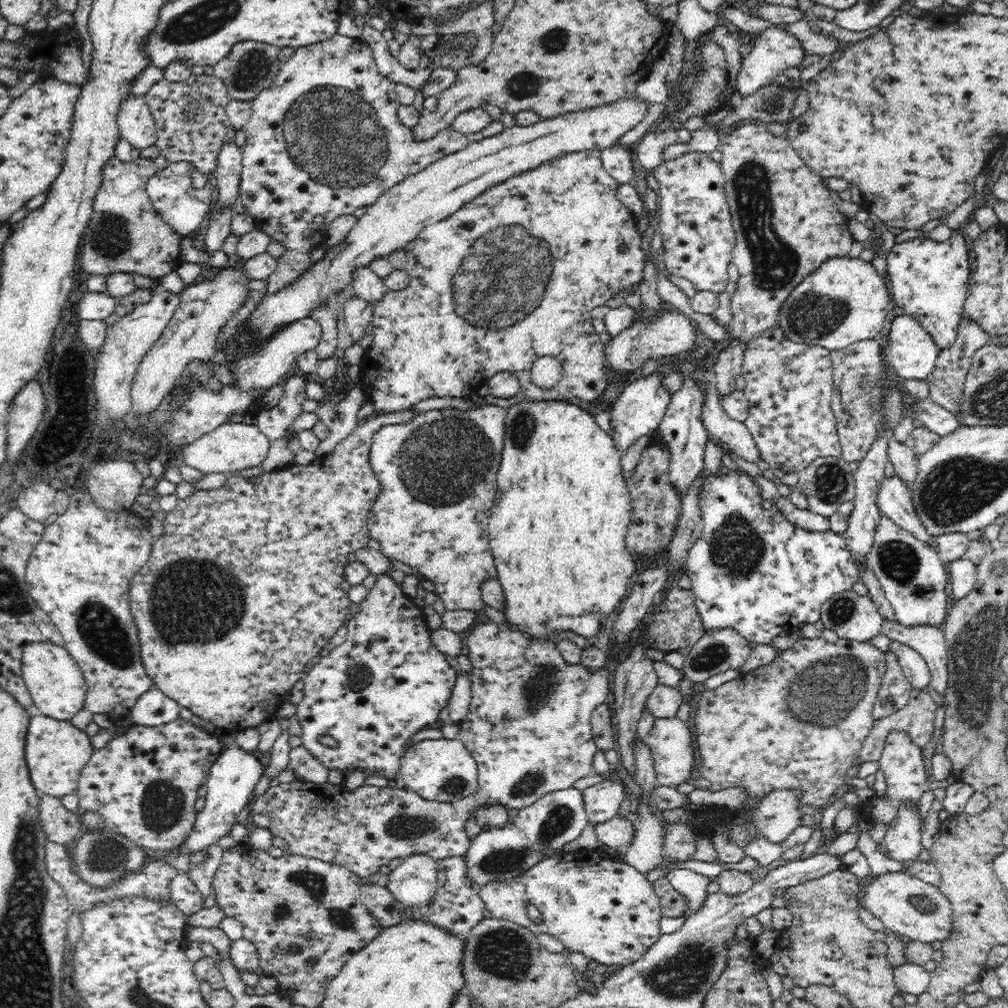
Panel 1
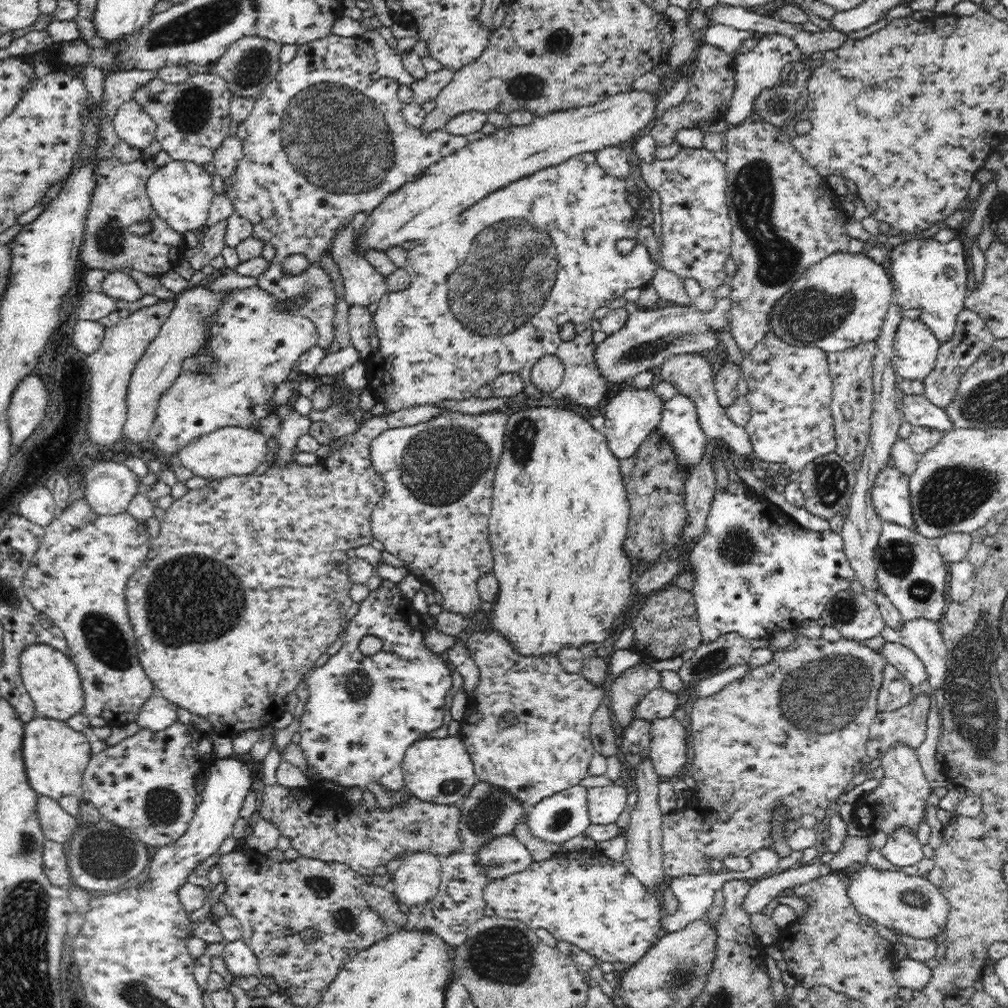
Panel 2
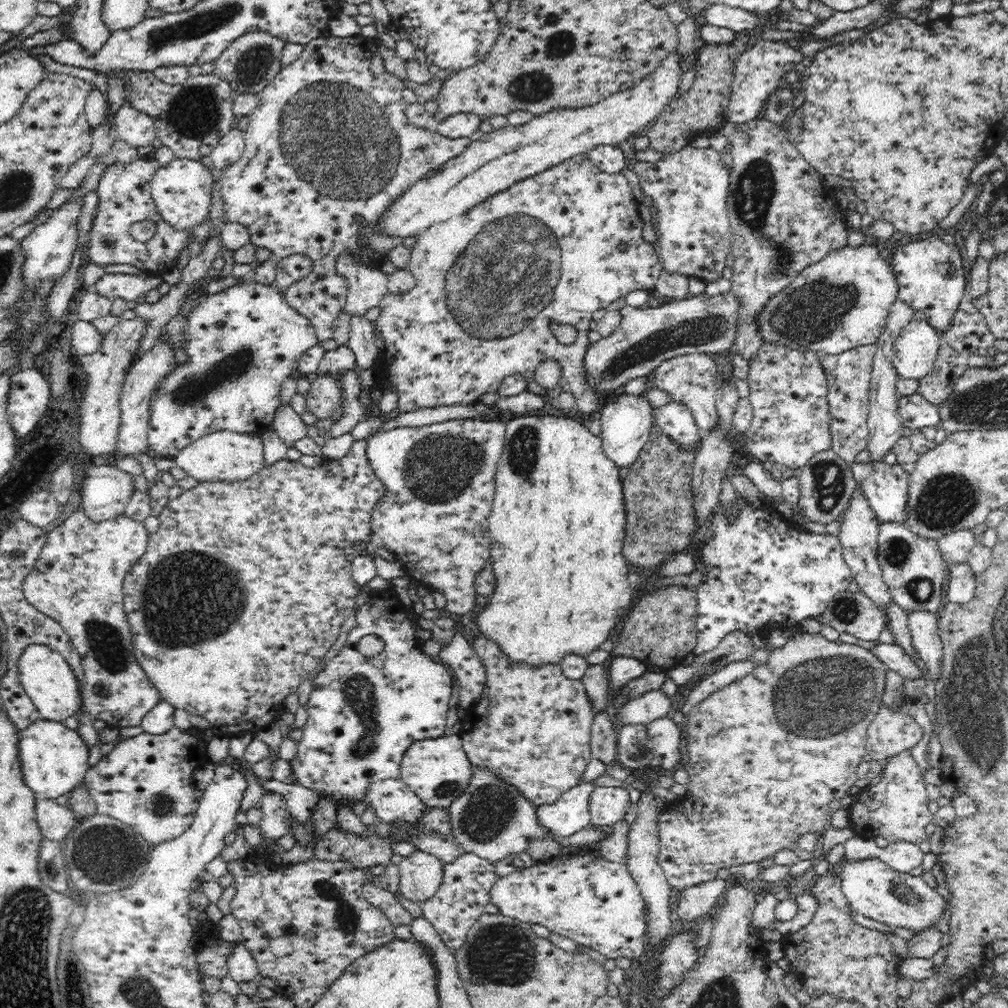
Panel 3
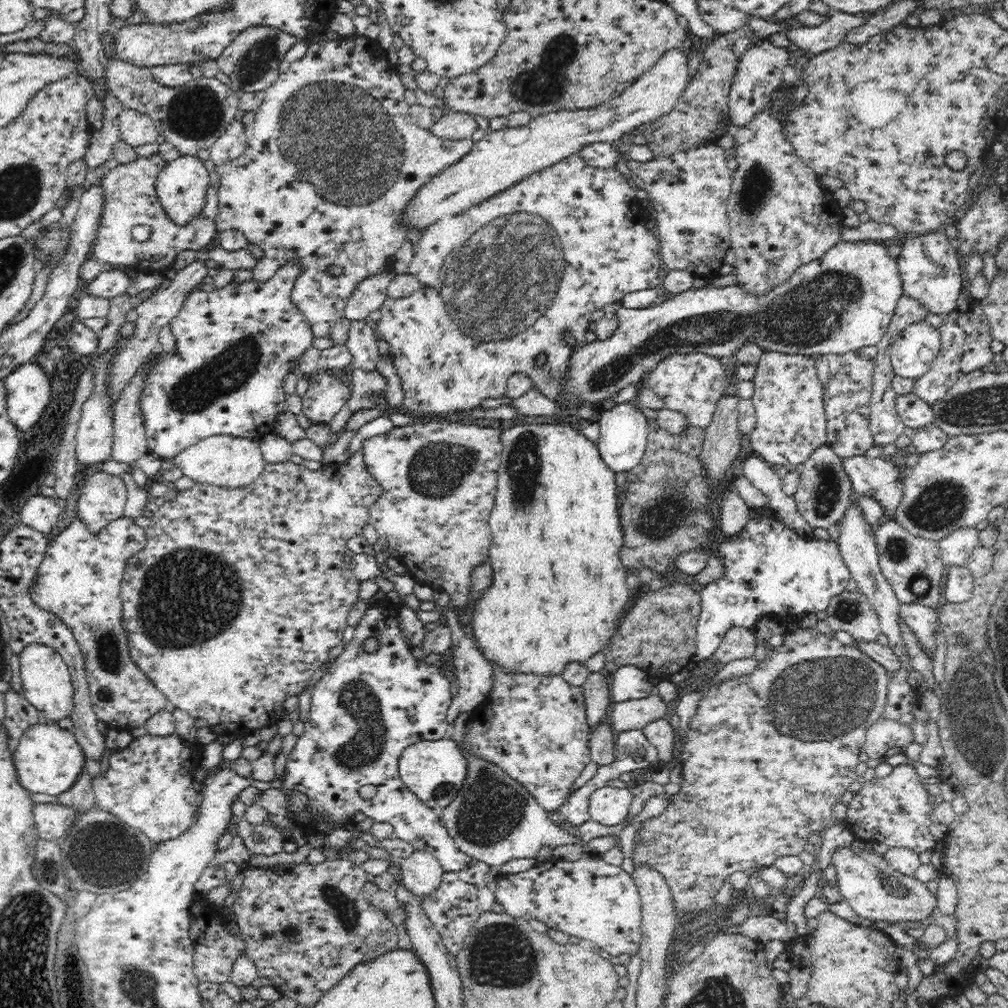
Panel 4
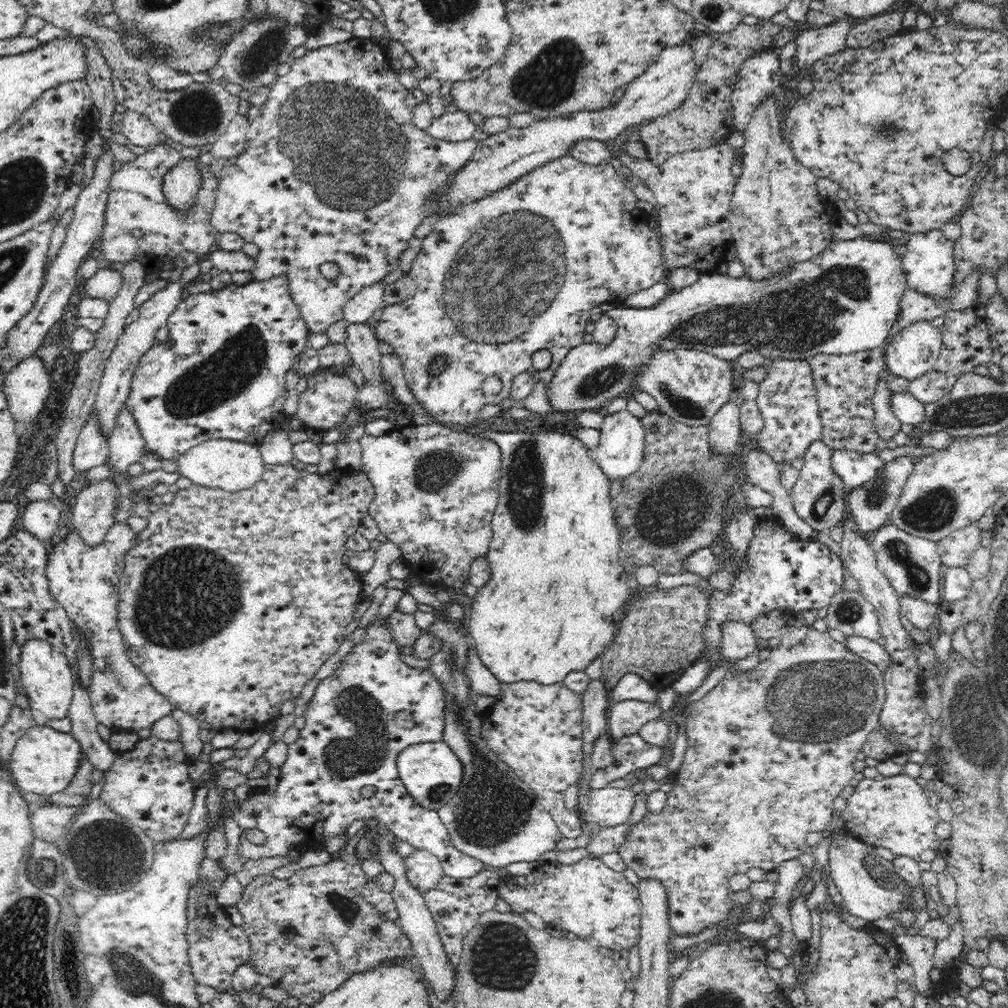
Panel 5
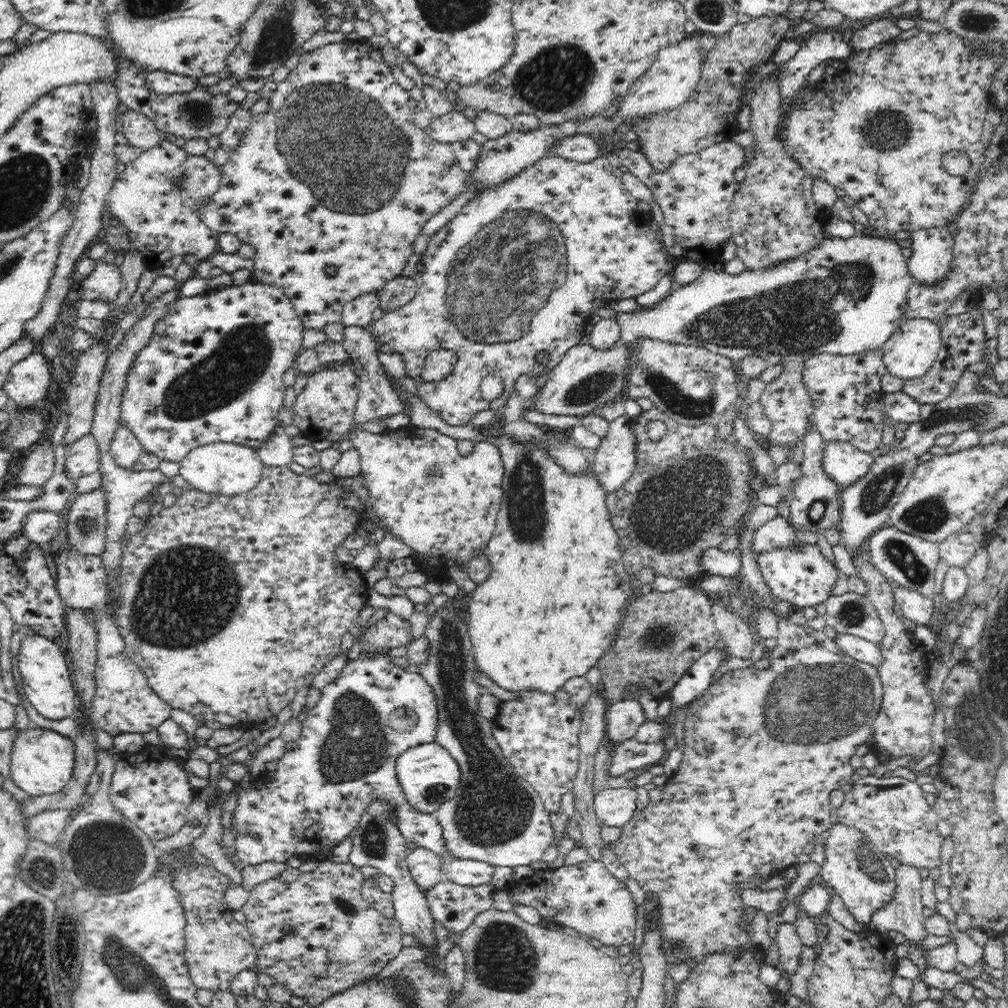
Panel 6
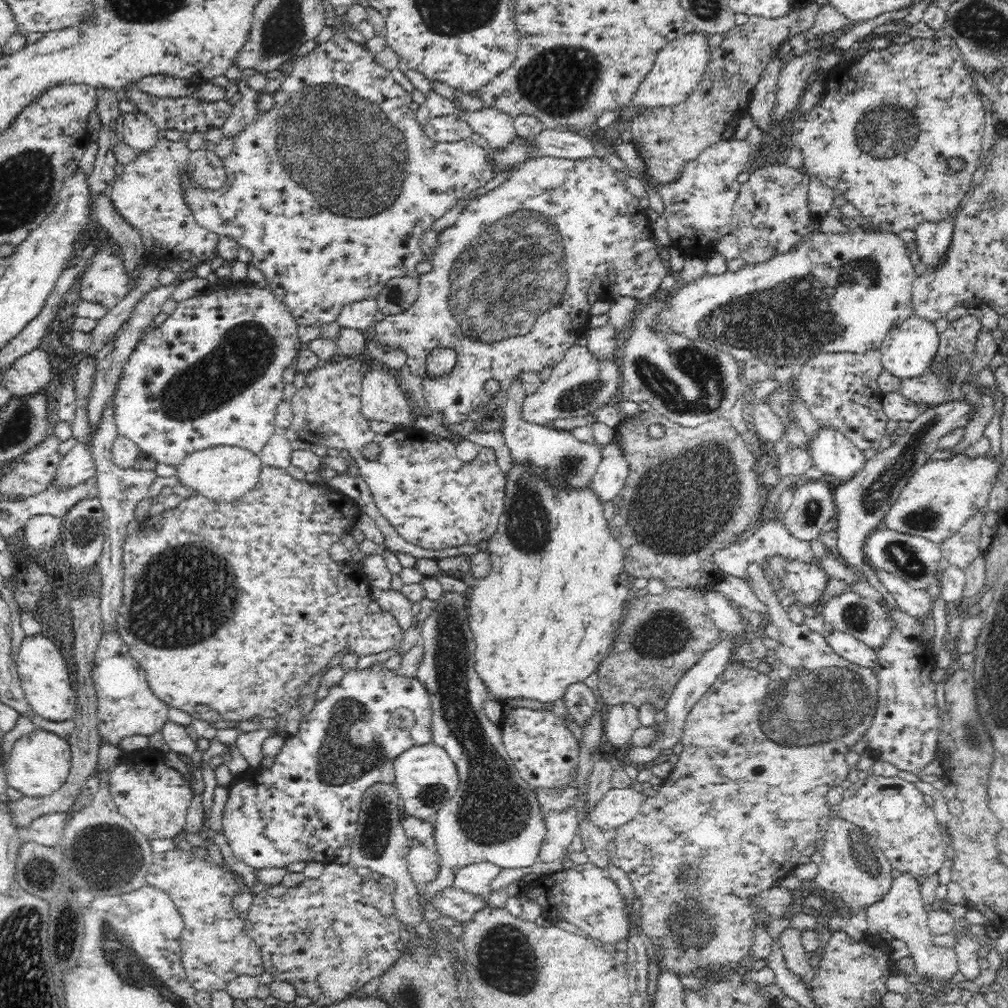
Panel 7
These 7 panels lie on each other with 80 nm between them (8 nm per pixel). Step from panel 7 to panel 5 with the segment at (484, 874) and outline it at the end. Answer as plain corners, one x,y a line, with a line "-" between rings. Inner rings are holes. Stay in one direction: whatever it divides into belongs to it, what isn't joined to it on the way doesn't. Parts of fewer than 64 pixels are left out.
381,622
370,625
363,641
343,658
335,674
318,684
304,714
306,723
299,730
298,740
287,744
288,752
279,768
276,790
270,790
267,786
249,792
239,810
232,814
240,829
259,830
266,837
263,844
254,844
242,835
238,845
241,860
287,857
292,850
303,853
313,848
323,849
326,840
344,835
354,821
376,817
397,840
434,854
443,866
443,874
450,878
469,879
489,869
480,860
458,852
437,812
419,806
399,780
397,756
409,746
440,741
446,706
438,679
428,670
408,667
400,656
400,646
394,643
390,629
386,629
-
367,786
376,787
376,793
370,798
364,798
360,793

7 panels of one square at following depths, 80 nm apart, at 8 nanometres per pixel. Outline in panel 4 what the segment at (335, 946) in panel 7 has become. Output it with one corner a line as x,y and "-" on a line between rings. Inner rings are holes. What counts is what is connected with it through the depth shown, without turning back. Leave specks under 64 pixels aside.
329,859
326,862
322,862
322,864
318,864
318,866
302,863
297,865
296,869
292,872
276,875
272,870
255,870
244,864
242,872
244,874
244,881
242,881
238,891
236,902
233,904
233,912
236,916
239,932
242,934
244,941
246,941
245,954
250,957
250,960
254,961
260,977
265,976
272,980
272,986
282,996
294,999
298,1004
302,1004
302,1006
313,1007
320,1000
320,997
324,996
325,992
334,988
355,966
378,958
391,950
398,949
399,927
393,924
383,910
376,908
362,896
362,888
364,888
364,884
367,882
367,873
364,872
361,865
346,860
-
284,944
290,946
289,954
280,954
280,946
284,946

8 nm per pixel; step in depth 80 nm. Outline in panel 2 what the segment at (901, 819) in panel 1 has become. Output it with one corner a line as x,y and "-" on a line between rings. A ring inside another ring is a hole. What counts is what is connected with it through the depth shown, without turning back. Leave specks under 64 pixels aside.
906,828
889,836
887,844
879,849
879,852
895,868
906,869
910,872
914,871
923,860
922,845

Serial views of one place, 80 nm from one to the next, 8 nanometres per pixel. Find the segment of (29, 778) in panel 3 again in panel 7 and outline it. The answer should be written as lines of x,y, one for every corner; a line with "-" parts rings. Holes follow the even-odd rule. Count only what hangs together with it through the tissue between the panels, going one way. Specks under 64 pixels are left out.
43,729
21,736
10,752
6,766
6,780
12,789
30,798
46,798
56,793
68,778
71,766
71,752
68,741

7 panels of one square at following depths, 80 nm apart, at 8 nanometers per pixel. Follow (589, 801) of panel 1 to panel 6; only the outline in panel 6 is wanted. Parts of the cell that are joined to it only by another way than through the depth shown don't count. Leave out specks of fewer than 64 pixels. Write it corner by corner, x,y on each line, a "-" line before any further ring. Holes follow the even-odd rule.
633,786
607,788
595,794
593,810
601,829
622,828
634,820
639,805
638,794

